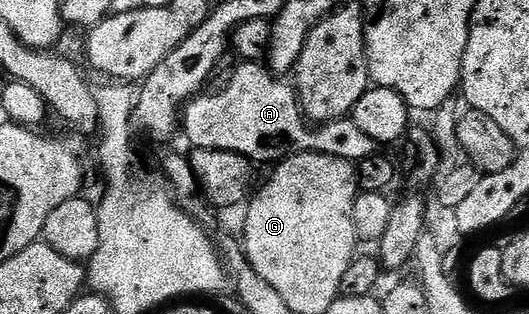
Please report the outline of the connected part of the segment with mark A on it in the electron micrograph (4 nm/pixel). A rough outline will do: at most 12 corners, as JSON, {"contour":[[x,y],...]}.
{"contour":[[245,61],[182,110],[192,149],[253,163],[378,151],[348,117],[313,127],[295,88]]}

